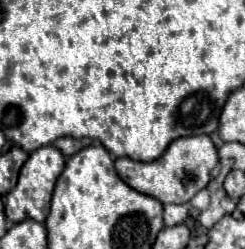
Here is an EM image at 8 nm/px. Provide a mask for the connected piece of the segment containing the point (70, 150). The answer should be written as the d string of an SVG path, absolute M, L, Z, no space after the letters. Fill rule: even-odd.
M57 138L55 142L53 142L53 146L57 146L61 152L63 152L63 156L73 156L75 152L79 152L83 146L85 146L85 142L83 140L77 140L77 138Z

